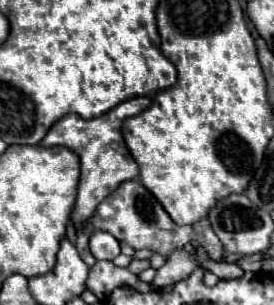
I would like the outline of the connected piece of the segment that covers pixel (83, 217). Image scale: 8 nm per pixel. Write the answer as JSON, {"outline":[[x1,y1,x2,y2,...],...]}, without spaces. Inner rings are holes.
{"outline":[[133,97,133,99,119,103,117,107,113,107,111,111,107,111,105,115,95,117,95,119,85,121,79,115,65,115,41,139,41,143,39,143,41,147,55,147,55,145,67,147,81,161,77,201,75,201,75,207,71,213,71,223,75,225,75,229,85,229,89,225,93,211,97,209,97,203,101,203,101,199,105,199,109,193,113,193,123,181,135,179,139,175,139,167,133,161,133,157,121,137,121,123,129,115,137,115,143,109,147,109,149,105,151,105,149,97]]}

